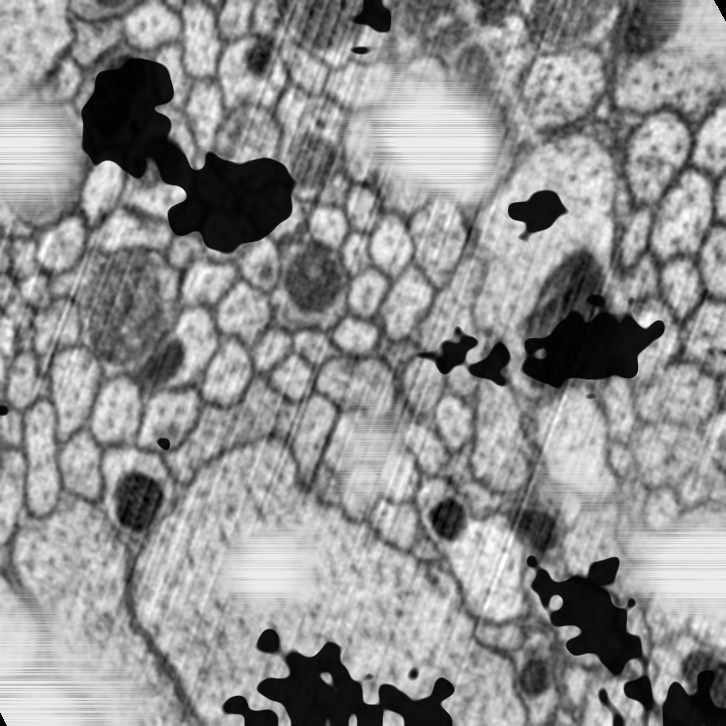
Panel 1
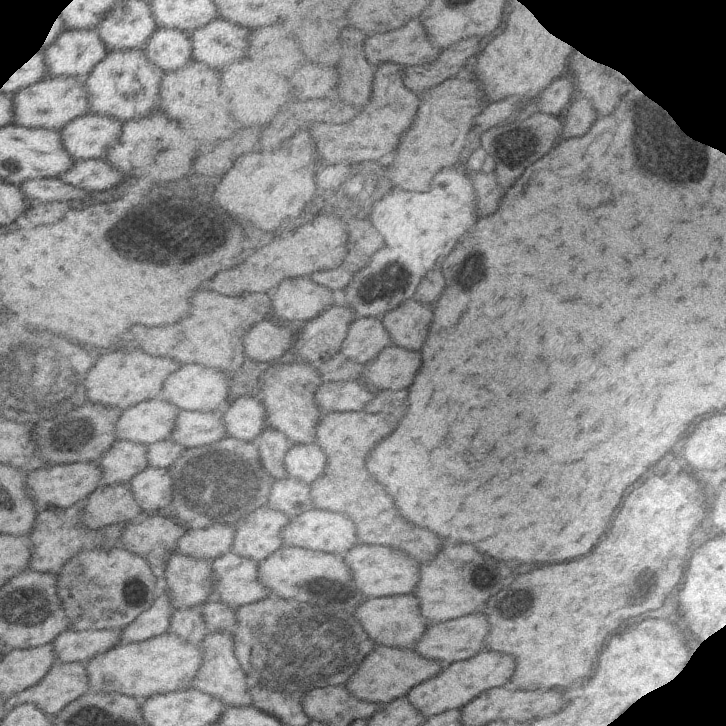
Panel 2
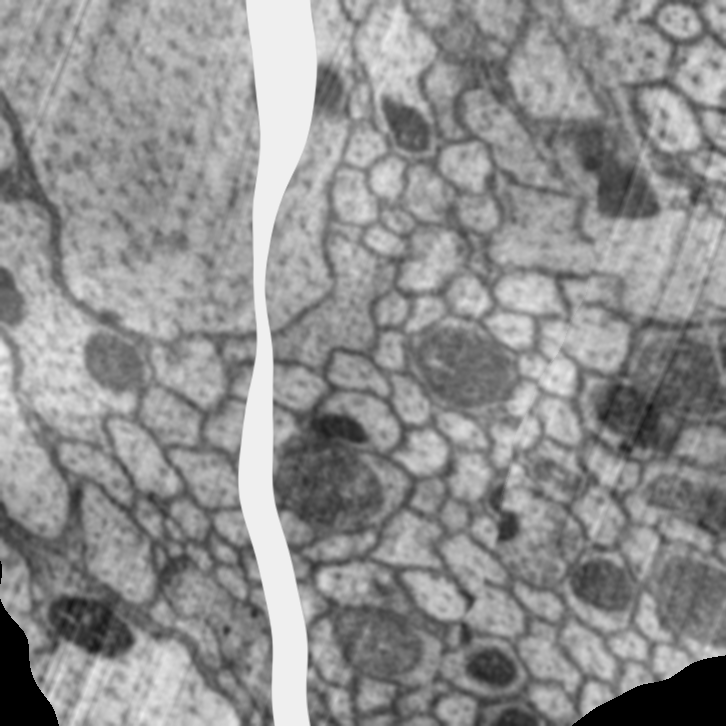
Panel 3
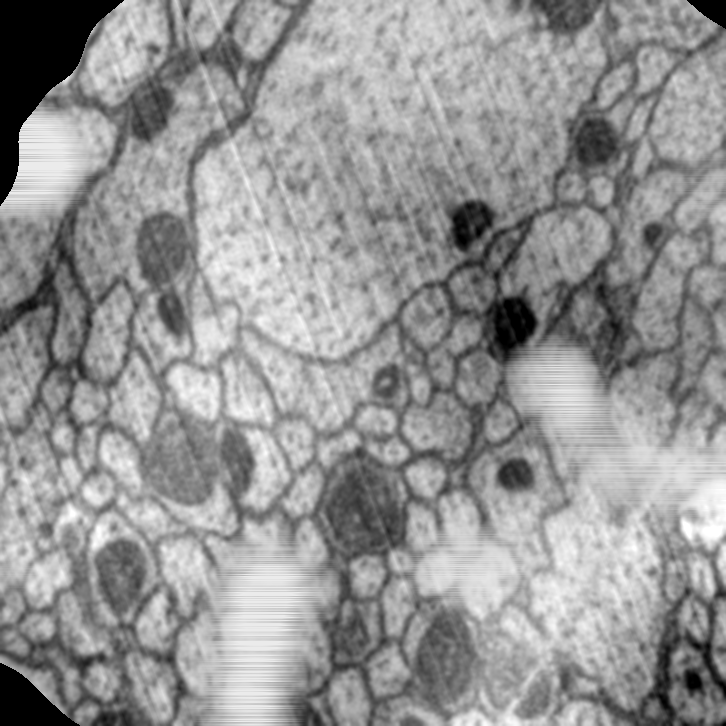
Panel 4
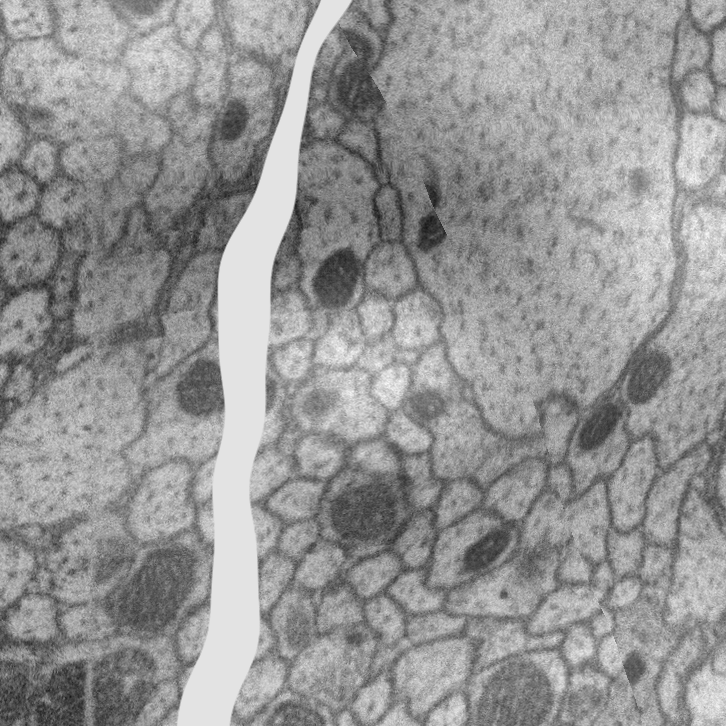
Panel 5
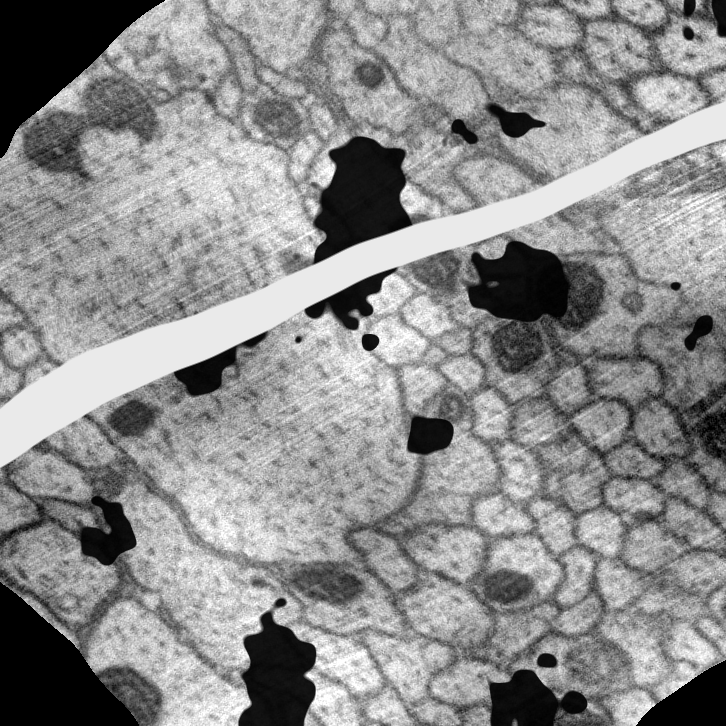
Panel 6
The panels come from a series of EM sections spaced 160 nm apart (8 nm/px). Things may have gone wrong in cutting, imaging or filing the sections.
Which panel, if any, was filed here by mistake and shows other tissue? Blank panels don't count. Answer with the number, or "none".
none

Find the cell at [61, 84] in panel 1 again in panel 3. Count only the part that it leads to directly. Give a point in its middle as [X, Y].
[456, 712]

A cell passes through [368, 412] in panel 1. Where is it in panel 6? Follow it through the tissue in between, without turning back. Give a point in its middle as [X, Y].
[515, 351]

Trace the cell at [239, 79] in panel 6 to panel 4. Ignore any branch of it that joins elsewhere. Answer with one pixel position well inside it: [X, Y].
[653, 62]

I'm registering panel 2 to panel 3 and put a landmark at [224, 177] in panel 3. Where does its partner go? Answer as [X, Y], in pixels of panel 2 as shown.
[474, 391]

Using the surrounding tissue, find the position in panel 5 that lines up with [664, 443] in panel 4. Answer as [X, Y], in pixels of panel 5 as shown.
[112, 275]

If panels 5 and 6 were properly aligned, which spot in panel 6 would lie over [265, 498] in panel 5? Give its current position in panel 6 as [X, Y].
[607, 399]

